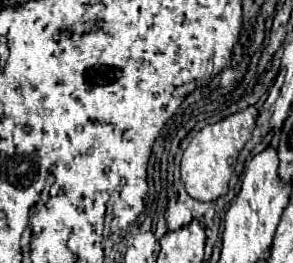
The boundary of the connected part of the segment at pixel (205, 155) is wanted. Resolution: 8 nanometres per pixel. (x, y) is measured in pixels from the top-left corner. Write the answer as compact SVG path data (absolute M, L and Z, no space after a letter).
M249 105L243 111L227 115L225 119L203 127L193 137L193 141L189 143L189 147L185 149L183 159L181 159L181 181L193 199L215 201L227 193L227 185L229 185L229 179L233 175L237 155L243 149L243 145L251 139L251 131L255 127L257 113L259 111L253 105Z

